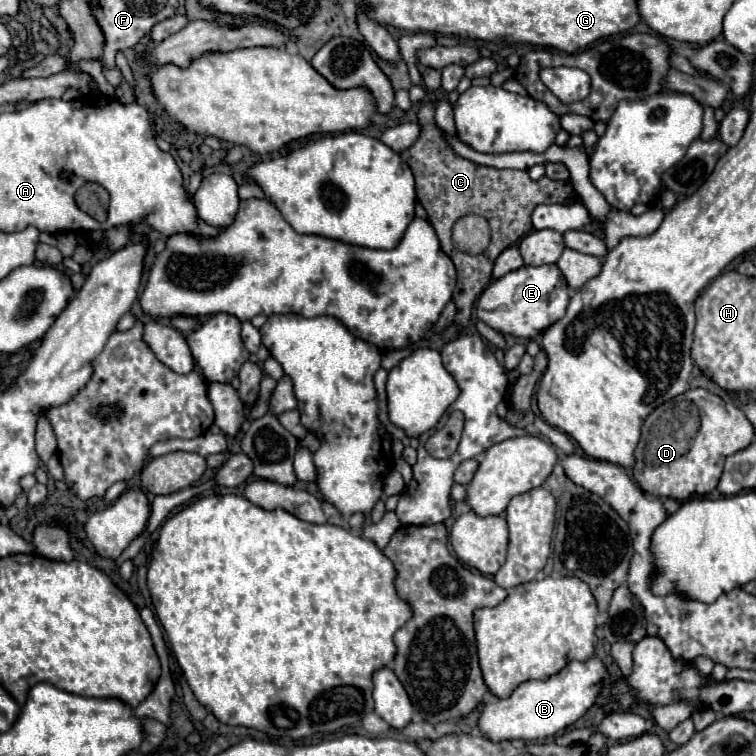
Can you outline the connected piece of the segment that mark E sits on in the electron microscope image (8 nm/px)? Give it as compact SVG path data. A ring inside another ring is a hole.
M556 264L522 266L520 270L512 270L504 278L498 278L484 288L484 292L478 298L476 316L478 320L486 322L490 328L502 334L538 340L542 332L548 326L552 326L552 322L564 316L568 300L570 300L568 286Z

